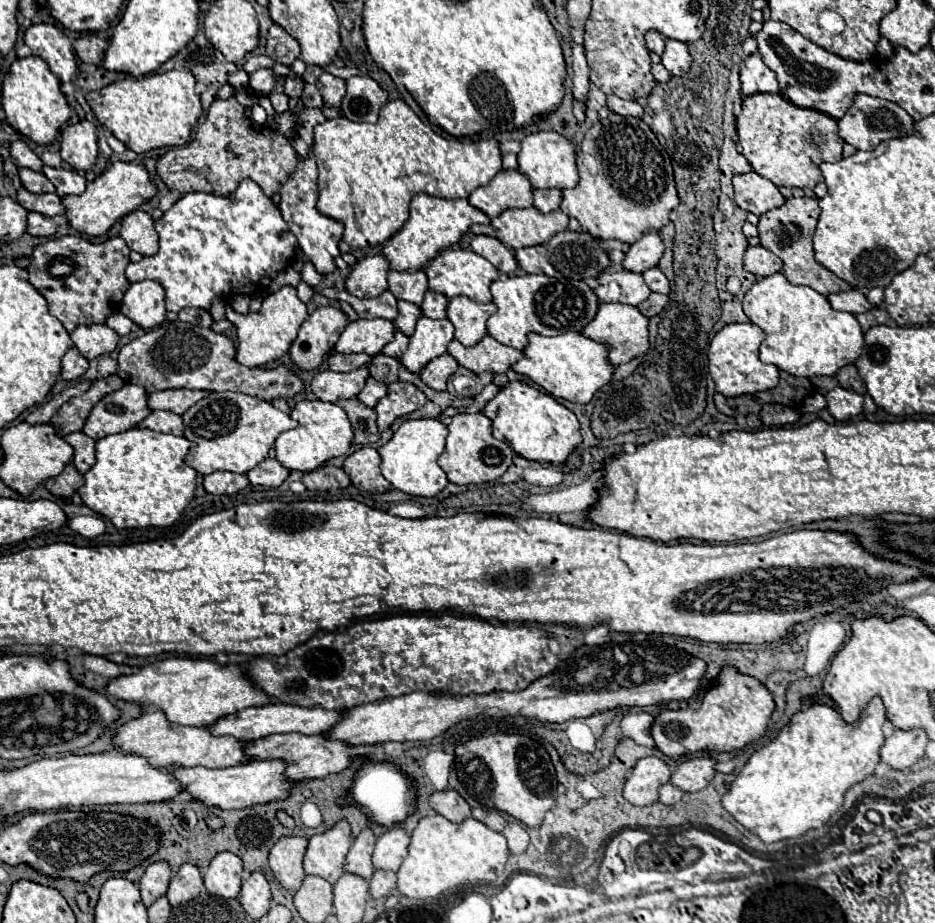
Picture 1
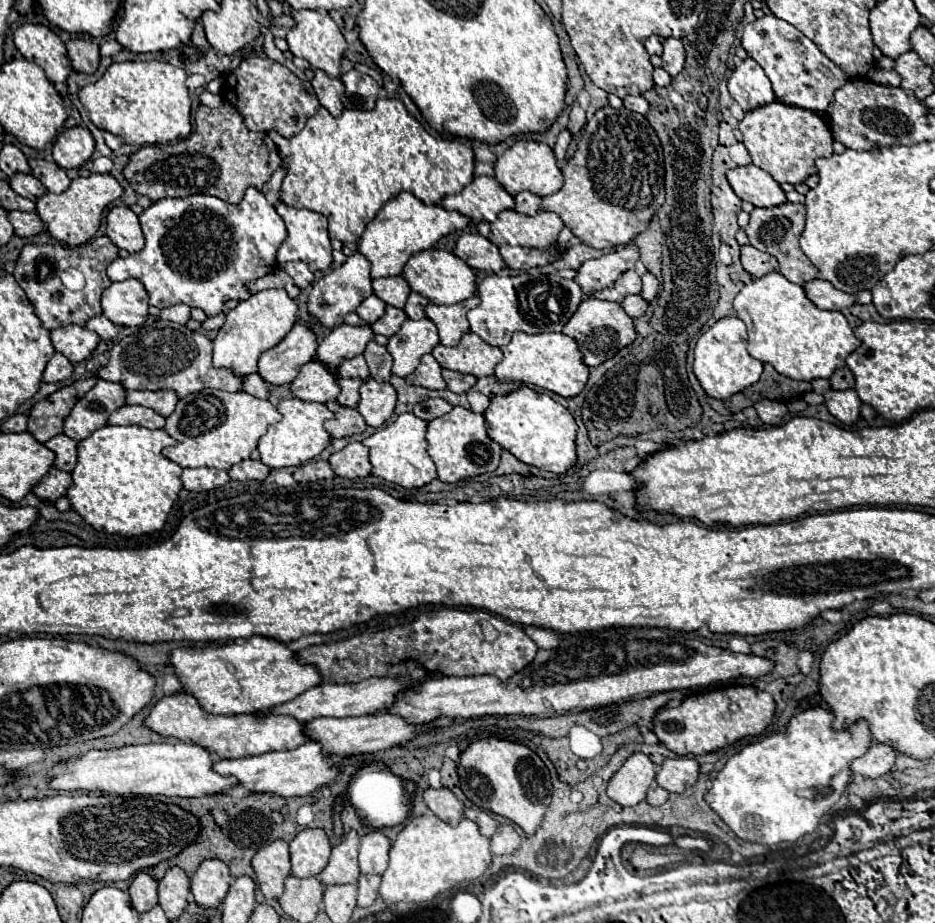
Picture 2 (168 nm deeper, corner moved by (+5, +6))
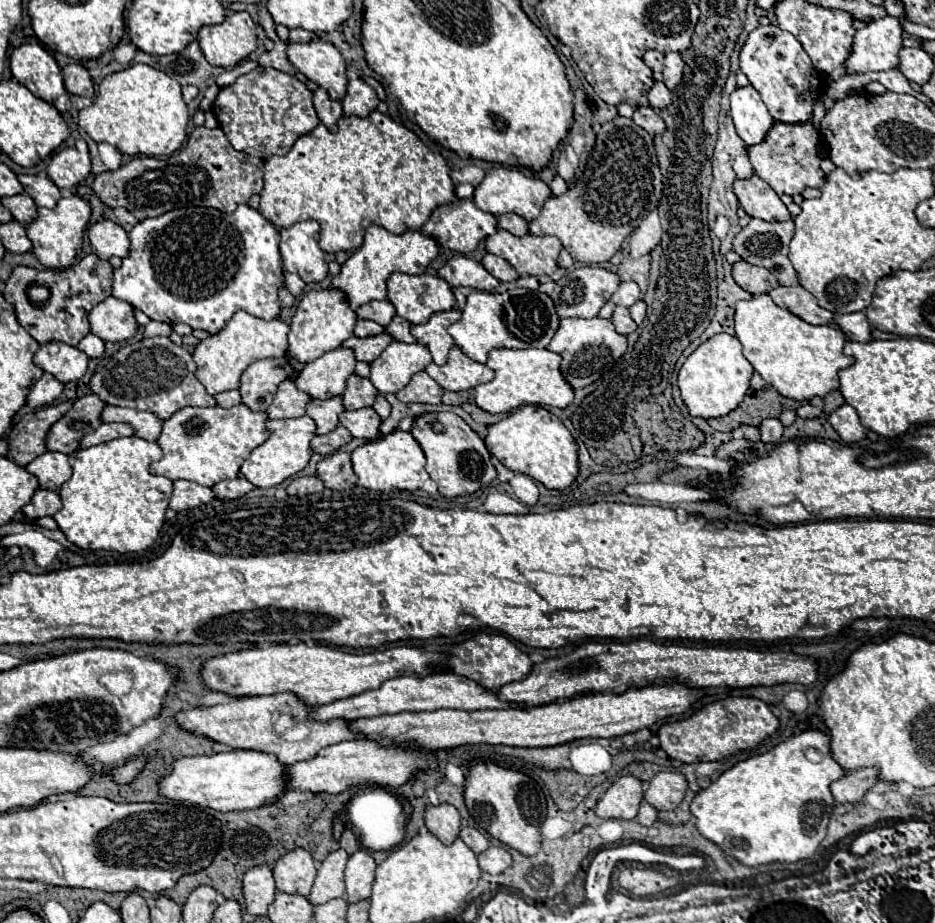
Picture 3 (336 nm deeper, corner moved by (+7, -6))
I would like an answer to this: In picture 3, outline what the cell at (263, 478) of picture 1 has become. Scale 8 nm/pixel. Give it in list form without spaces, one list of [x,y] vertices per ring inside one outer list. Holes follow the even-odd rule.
[[[244,477],[224,479],[224,481],[218,481],[218,483],[212,487],[216,499],[240,499],[240,497],[246,495],[250,489],[254,489],[254,485],[248,483]]]

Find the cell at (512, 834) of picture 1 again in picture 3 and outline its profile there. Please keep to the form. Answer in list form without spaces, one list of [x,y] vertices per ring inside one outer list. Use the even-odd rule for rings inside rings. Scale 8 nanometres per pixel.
[[[492,845],[484,853],[478,855],[478,863],[480,863],[482,871],[486,871],[490,875],[498,875],[512,865],[512,855],[508,853],[508,849]]]

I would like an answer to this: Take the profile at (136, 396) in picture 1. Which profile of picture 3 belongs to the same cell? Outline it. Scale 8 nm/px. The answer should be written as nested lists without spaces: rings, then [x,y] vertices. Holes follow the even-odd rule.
[[[86,395],[76,399],[72,409],[50,427],[46,435],[46,449],[64,455],[74,453],[80,439],[100,427],[102,409],[104,403],[98,399],[98,395]]]

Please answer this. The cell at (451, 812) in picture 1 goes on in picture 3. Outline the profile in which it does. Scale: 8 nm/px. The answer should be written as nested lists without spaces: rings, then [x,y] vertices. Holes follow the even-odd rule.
[[[438,805],[426,809],[426,827],[432,835],[436,835],[444,845],[454,843],[460,833],[460,813],[452,805]]]

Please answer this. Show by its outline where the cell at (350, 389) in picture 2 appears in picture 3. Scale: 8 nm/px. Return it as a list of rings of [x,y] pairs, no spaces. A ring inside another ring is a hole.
[[[332,397],[332,399],[312,399],[306,405],[306,415],[316,421],[316,435],[330,433],[332,429],[338,427],[338,415],[344,411],[342,407],[342,397]]]

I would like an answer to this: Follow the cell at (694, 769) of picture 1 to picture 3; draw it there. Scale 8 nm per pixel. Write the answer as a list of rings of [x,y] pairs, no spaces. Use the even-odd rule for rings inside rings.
[[[662,771],[662,773],[656,773],[654,779],[650,781],[650,787],[644,793],[644,799],[656,811],[674,811],[684,799],[686,789],[688,789],[688,783],[682,773]]]

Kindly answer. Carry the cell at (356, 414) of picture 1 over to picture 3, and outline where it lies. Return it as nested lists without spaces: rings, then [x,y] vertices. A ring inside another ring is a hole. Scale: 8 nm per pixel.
[[[336,427],[334,431],[330,431],[326,435],[316,435],[310,441],[310,449],[320,455],[330,455],[332,451],[340,449],[342,445],[346,445],[350,441],[352,441],[352,435],[346,431],[346,427]]]

